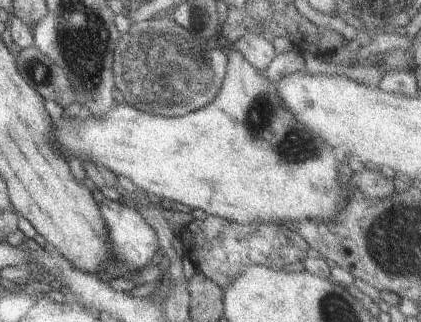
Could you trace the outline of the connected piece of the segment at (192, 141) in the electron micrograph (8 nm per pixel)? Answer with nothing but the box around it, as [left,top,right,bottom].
[51,46,350,224]

